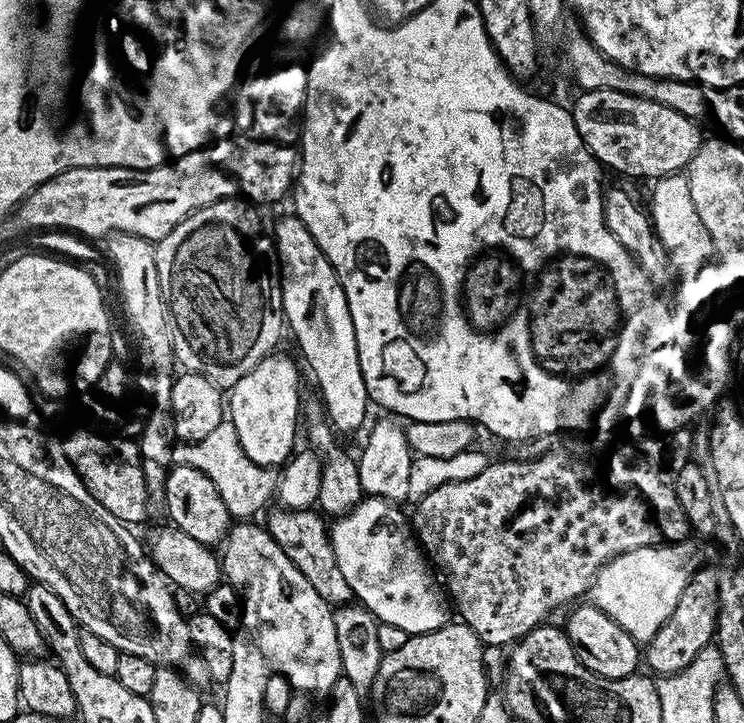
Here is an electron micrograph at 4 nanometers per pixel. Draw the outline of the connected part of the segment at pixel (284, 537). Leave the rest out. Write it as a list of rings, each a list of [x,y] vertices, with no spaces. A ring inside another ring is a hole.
[[[283,506],[273,507],[267,513],[268,521],[266,527],[268,533],[278,542],[282,554],[302,570],[306,582],[314,586],[314,591],[322,597],[327,604],[343,606],[353,599],[350,586],[342,570],[338,570],[338,558],[334,558],[334,546],[330,535],[330,528],[325,517],[319,511],[307,508],[285,508]],[[272,512],[272,513],[271,513]]]

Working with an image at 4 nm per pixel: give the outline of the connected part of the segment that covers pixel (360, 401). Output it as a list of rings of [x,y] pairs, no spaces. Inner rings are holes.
[[[288,214],[277,222],[274,243],[276,255],[280,261],[280,289],[284,303],[284,319],[290,332],[296,335],[296,344],[300,347],[300,352],[304,355],[304,360],[308,363],[317,386],[320,387],[318,396],[323,403],[327,418],[335,431],[340,434],[352,432],[355,428],[363,429],[364,415],[367,414],[368,408],[370,409],[370,401],[366,382],[362,378],[362,366],[356,345],[356,327],[336,272],[330,266],[326,254],[322,254],[318,242],[314,242],[314,234],[306,230],[304,223],[295,214]]]

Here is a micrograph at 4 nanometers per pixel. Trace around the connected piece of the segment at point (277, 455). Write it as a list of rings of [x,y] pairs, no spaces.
[[[280,355],[258,362],[246,378],[240,378],[230,389],[226,400],[227,415],[234,422],[234,430],[238,430],[238,442],[246,450],[246,458],[263,468],[283,465],[293,455],[297,447],[296,419],[302,416],[300,372],[290,357]]]

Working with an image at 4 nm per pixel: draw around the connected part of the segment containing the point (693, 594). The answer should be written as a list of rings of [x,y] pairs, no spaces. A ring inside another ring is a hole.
[[[707,566],[697,568],[695,574],[686,582],[686,590],[682,590],[682,598],[678,598],[678,606],[674,606],[674,614],[664,623],[664,628],[658,630],[653,640],[647,641],[646,651],[642,660],[647,671],[657,677],[673,676],[675,672],[681,672],[703,648],[713,643],[716,634],[716,619],[718,618],[718,590],[720,589],[721,577]]]

